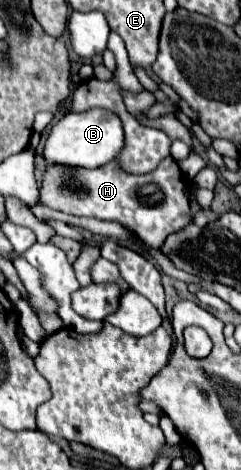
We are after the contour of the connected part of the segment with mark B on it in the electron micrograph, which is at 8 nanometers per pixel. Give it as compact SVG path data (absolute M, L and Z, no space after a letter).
M92 109L84 113L70 113L54 123L46 147L44 147L44 161L46 167L50 165L64 165L64 167L84 167L84 169L96 169L100 165L106 165L114 159L114 155L124 145L124 131L120 125L120 119L104 109Z

